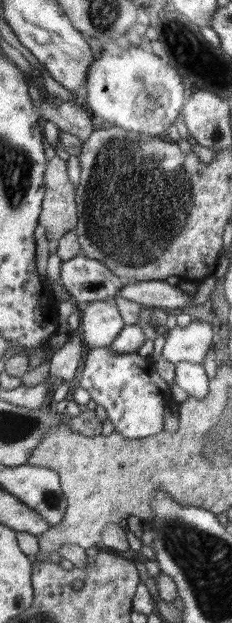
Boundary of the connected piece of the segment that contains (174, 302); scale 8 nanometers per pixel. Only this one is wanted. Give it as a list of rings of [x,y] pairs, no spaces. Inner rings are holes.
[[[139,281],[135,284],[124,284],[116,297],[126,298],[142,307],[156,307],[170,310],[172,308],[193,307],[196,292],[188,294],[176,285],[167,281]]]

